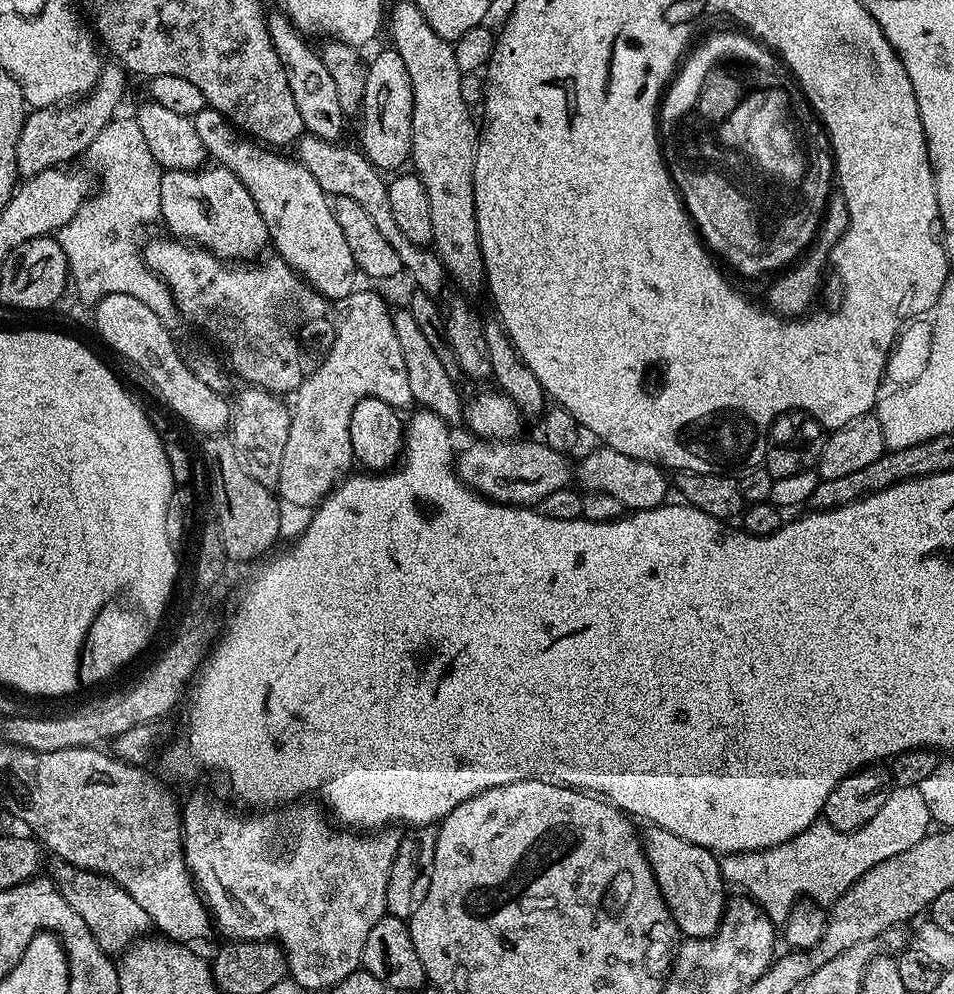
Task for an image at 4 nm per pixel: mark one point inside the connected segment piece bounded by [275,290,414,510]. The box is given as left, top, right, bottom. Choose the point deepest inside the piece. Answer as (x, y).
(364, 361)

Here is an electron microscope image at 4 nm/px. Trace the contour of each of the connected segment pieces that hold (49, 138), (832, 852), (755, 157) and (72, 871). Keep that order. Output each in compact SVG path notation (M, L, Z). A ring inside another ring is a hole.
M111 63L101 67L100 76L86 98L77 99L67 106L29 111L18 138L18 170L21 177L29 178L48 169L71 165L68 163L75 156L83 157L103 128L117 118L129 77L119 63Z
M893 787L888 793L886 802L874 818L870 818L861 828L855 828L852 832L840 832L834 826L826 822L811 824L802 834L790 838L773 848L764 848L760 852L738 852L724 854L719 857L720 873L729 885L737 884L741 893L747 894L759 904L773 924L780 926L792 913L792 907L799 901L807 898L816 901L821 906L831 906L837 898L846 894L862 874L868 870L874 870L880 862L886 862L888 858L894 858L894 854L902 854L902 850L910 850L914 842L922 842L922 838L928 835L934 821L926 806L925 799L919 793L918 788Z
M735 31L716 32L709 40L702 41L700 45L697 43L691 49L687 59L679 65L678 71L669 83L658 109L658 135L662 141L662 151L668 165L668 173L672 175L672 183L675 184L677 192L680 193L680 198L684 201L688 215L693 225L698 229L703 243L717 257L720 255L722 259L729 260L744 276L760 276L763 272L776 274L787 269L807 249L812 239L816 237L816 232L820 229L820 222L824 218L824 209L828 206L828 198L834 191L834 161L828 142L828 133L821 130L821 121L816 113L812 111L812 105L809 104L808 97L800 91L791 75L785 78L778 88L770 88L770 90L736 90L736 88L722 88L718 84L702 84L708 68L724 52L730 52L730 54L736 54L736 56L744 54L740 50L740 44L749 44L753 37L743 31Z
M56 862L50 873L50 879L56 885L56 889L70 902L74 911L86 921L86 927L90 934L94 934L94 942L109 954L120 954L129 946L136 943L149 931L150 921L146 910L118 886L109 876L99 872L91 872L85 868L79 868L74 864ZM117 952L117 953L116 953Z

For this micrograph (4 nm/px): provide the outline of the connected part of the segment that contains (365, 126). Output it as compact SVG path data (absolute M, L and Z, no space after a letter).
M385 48L385 52L380 52L373 60L367 61L366 94L362 98L358 117L358 148L381 173L392 174L403 169L409 163L412 154L414 94L410 90L410 73L406 71L406 62L402 62L402 57L396 53L395 48Z

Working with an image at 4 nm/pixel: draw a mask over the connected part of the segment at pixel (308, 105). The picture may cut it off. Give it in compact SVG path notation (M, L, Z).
M272 10L267 13L270 42L274 42L274 50L282 62L282 70L286 70L286 82L290 86L290 94L294 94L294 106L298 106L298 114L302 114L304 131L307 135L317 136L333 142L341 139L346 117L342 106L338 106L338 93L334 87L334 77L326 70L326 62L322 62L319 51L311 48L303 33L297 31L294 22L285 12Z

